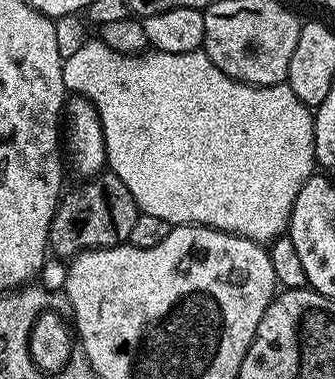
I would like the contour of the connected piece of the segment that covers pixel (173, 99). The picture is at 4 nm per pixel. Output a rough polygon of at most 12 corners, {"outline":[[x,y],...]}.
{"outline":[[83,42],[106,169],[176,226],[260,244],[315,116],[193,52]]}

